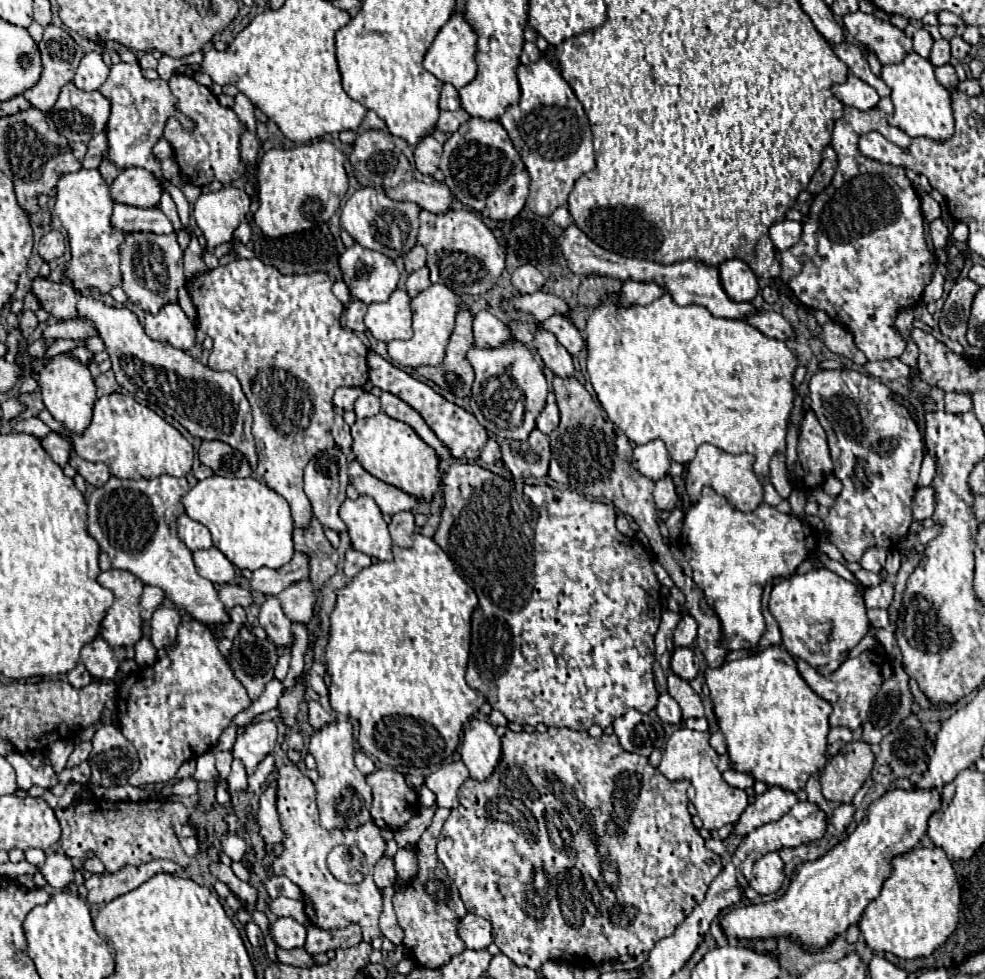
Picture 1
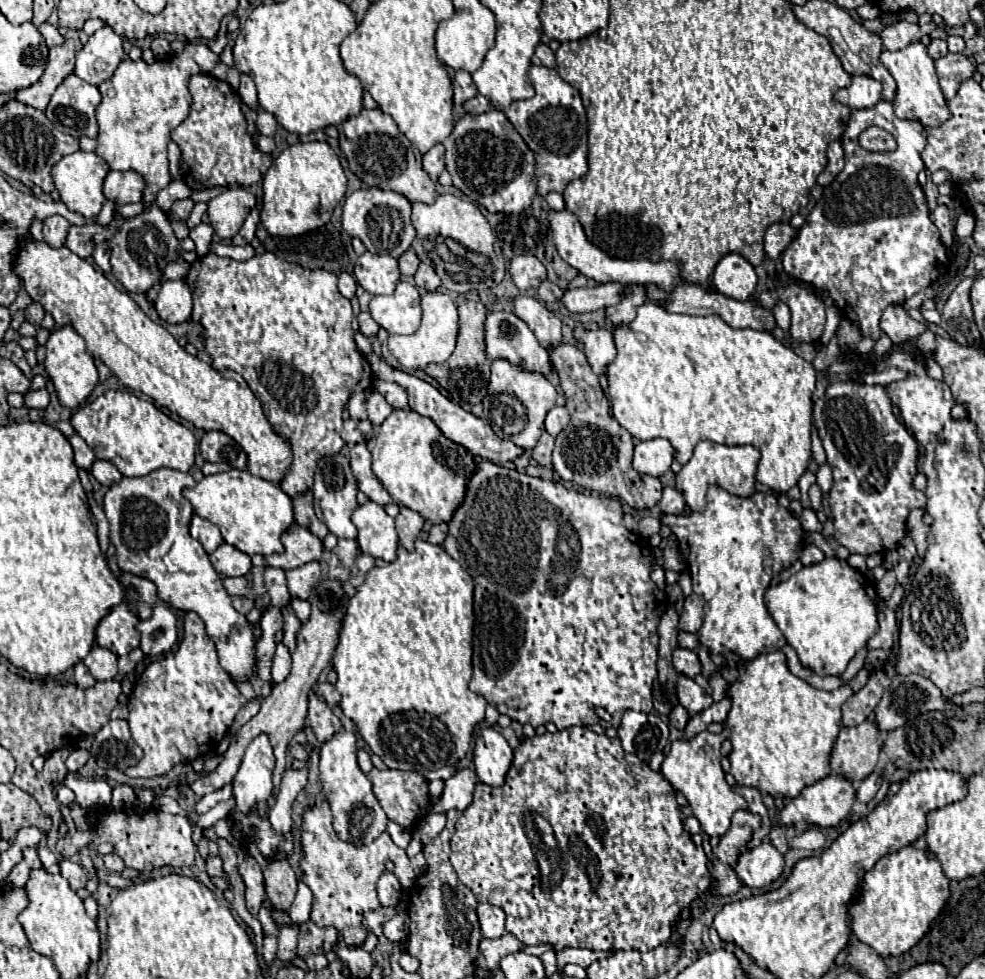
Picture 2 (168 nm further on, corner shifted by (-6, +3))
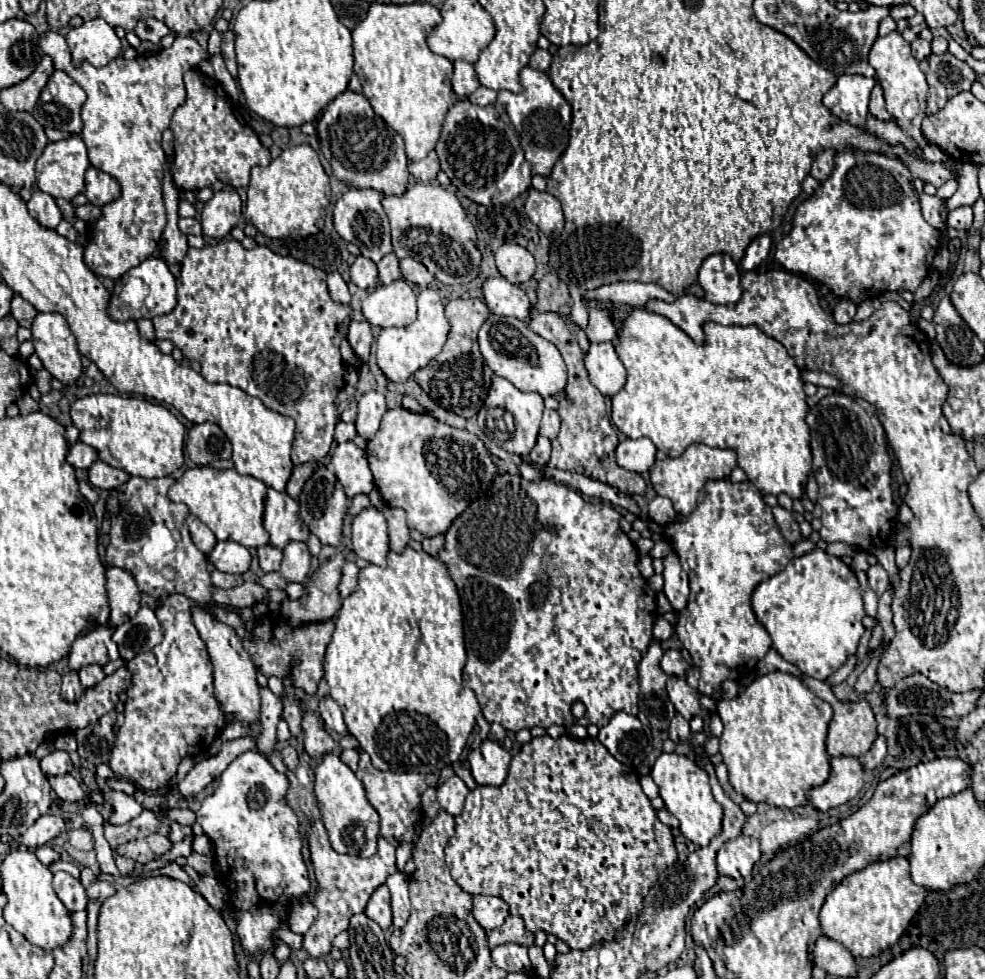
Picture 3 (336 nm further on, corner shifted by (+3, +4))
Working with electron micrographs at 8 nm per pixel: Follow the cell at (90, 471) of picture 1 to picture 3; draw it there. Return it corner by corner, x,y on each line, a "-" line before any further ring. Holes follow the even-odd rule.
98,460
98,462
88,470
88,476
90,476
90,484
96,486
96,488
102,488
102,490
118,488
120,484
124,484
124,482
130,480
130,474
128,474
128,472
118,470
118,468
112,468
112,466
108,466
106,462
102,462
102,460

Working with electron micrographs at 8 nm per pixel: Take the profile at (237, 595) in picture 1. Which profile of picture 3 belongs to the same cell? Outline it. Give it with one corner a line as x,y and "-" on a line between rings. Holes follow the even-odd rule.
214,570
212,572
212,584
216,588
234,588
234,586
240,584
240,578
236,574
226,574
226,572

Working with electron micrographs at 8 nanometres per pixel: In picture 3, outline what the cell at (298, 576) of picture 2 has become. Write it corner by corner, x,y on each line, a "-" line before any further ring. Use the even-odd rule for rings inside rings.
288,542
284,546
284,558
282,558
282,576
288,582
304,582
306,574
310,570
310,552
304,542

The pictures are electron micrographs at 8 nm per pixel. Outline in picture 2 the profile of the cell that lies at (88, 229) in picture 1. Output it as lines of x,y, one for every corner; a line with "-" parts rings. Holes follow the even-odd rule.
77,151
71,155
65,155
51,171
55,187
61,195
61,201
67,205
69,211
81,213
83,217
95,219
105,203
105,195
103,195
103,181
109,173
109,165
105,165
105,161
101,161
101,157
97,157
95,153
85,153
85,151

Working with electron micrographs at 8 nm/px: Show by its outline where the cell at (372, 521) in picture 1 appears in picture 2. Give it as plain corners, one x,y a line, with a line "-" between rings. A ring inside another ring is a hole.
373,501
359,505
351,515
359,535
357,543
363,553
381,557
383,561
397,559
397,531
395,521
385,513
385,509

